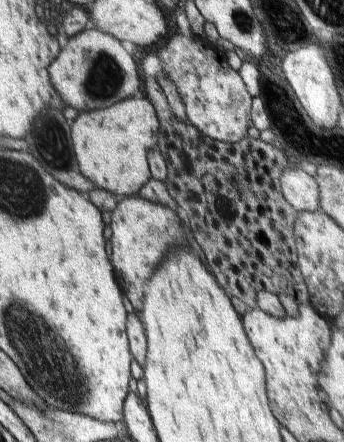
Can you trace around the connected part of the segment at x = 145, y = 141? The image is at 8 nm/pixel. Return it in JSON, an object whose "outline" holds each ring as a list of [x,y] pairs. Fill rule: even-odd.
{"outline":[[[136,95],[117,102],[105,110],[79,114],[73,132],[73,152],[81,174],[97,189],[107,190],[117,198],[132,197],[147,184],[150,174],[149,153],[158,146],[161,120],[154,104],[145,95]]]}

